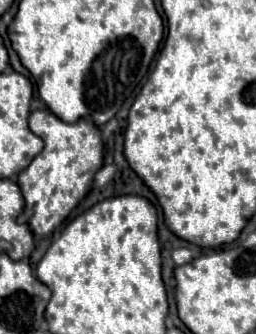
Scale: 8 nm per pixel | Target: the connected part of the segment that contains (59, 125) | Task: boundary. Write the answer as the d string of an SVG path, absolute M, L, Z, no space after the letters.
M35 110L29 116L29 128L45 142L45 148L17 176L17 184L25 198L21 222L27 222L35 236L47 236L63 224L79 200L89 192L97 168L103 166L103 138L101 128L93 124L91 116L67 124L49 110Z

